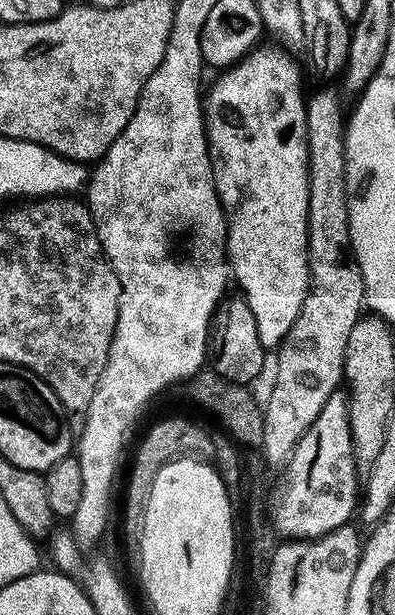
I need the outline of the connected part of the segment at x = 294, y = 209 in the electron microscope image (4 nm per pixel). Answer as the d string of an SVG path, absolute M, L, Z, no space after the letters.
M265 44L257 45L255 48L248 51L235 66L227 67L223 71L224 74L212 86L212 91L207 91L206 101L204 103L204 125L208 132L208 157L212 159L212 175L214 176L214 184L216 185L216 194L220 198L220 204L224 207L228 217L228 245L226 247L226 257L230 267L231 277L234 282L237 282L239 293L244 295L244 298L250 304L250 312L254 312L254 320L258 320L258 340L262 340L265 351L272 352L279 347L280 343L284 341L284 337L290 332L290 328L294 324L294 320L298 320L300 309L304 303L304 298L308 294L308 190L310 183L310 167L308 164L308 102L306 101L306 94L304 96L304 78L300 75L300 66L291 58L287 49L276 46L264 46Z

